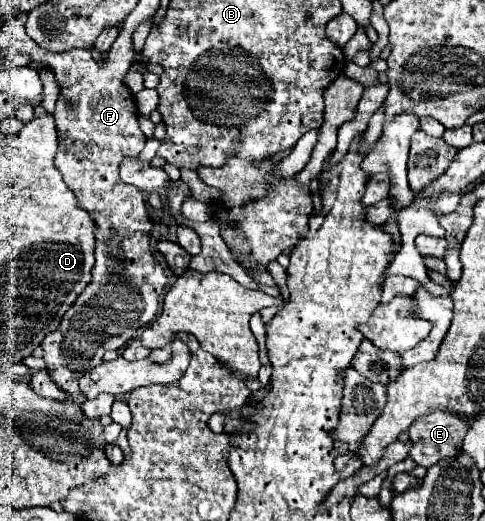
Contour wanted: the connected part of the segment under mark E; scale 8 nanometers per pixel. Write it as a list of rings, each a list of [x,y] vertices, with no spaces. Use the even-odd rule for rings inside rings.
[[[433,412],[420,416],[408,431],[414,443],[410,457],[422,467],[432,467],[444,457],[454,457],[458,455],[469,428],[464,419],[449,413]]]

